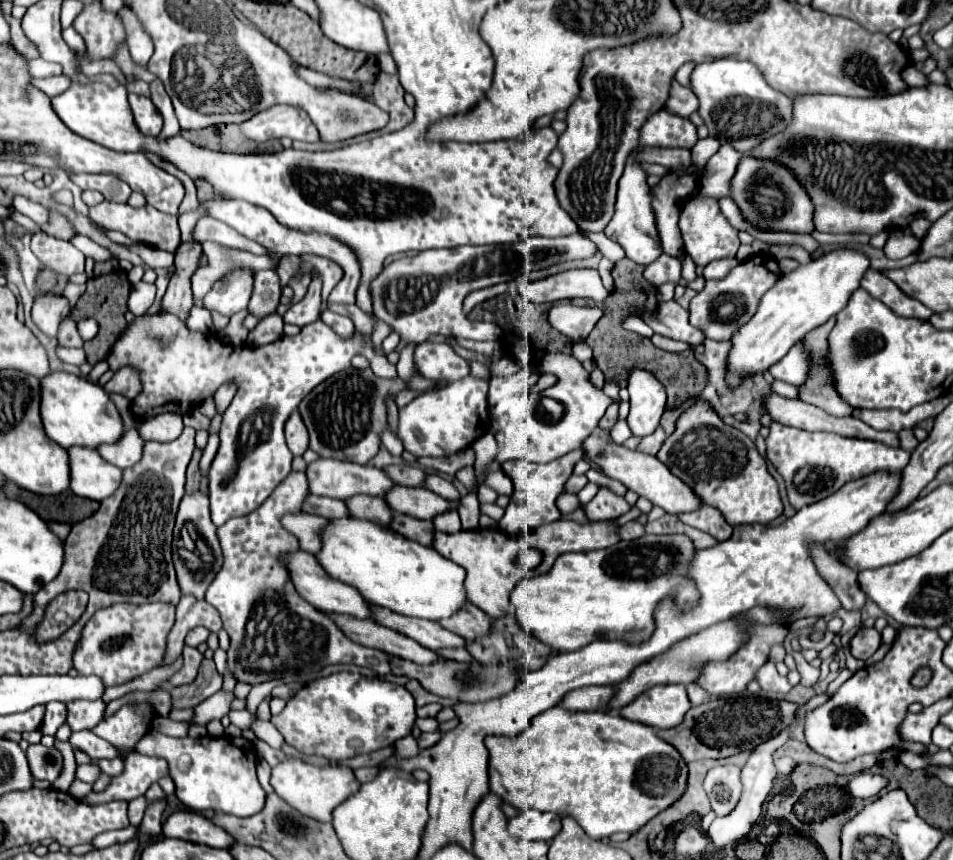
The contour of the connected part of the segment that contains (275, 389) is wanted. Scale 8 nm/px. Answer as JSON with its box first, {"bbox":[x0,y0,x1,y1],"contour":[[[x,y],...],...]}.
{"bbox":[105,312,397,526],"contour":[[[157,312],[157,314],[143,314],[137,316],[133,322],[127,324],[115,346],[111,348],[111,354],[105,358],[109,364],[109,370],[117,372],[125,366],[131,366],[139,372],[141,378],[141,392],[131,402],[131,410],[135,416],[141,418],[153,418],[163,412],[175,412],[185,414],[192,406],[202,402],[217,392],[219,386],[235,384],[237,392],[233,402],[229,404],[229,410],[223,414],[223,426],[221,426],[221,444],[219,452],[209,468],[209,502],[210,514],[215,526],[223,526],[227,520],[235,516],[245,516],[253,510],[257,510],[267,496],[275,490],[279,482],[291,472],[291,460],[293,454],[289,452],[285,444],[283,426],[293,410],[301,404],[301,400],[323,380],[333,376],[335,372],[341,372],[351,366],[353,356],[365,356],[371,364],[371,370],[377,376],[395,378],[397,370],[395,364],[387,360],[385,354],[377,352],[373,348],[373,342],[369,336],[363,336],[355,330],[351,338],[339,338],[323,320],[311,322],[301,328],[297,336],[281,336],[279,340],[265,344],[265,346],[251,346],[251,344],[227,344],[217,334],[203,334],[203,332],[191,332],[179,316],[173,316],[169,312]]]}

